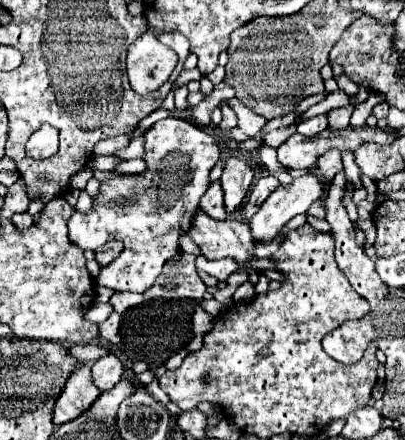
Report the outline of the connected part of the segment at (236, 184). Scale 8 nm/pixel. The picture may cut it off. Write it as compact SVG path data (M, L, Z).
M228 157L224 161L220 185L224 191L224 205L226 205L228 213L232 213L240 207L246 191L250 189L252 177L254 177L254 173L246 161L242 161L238 157Z

